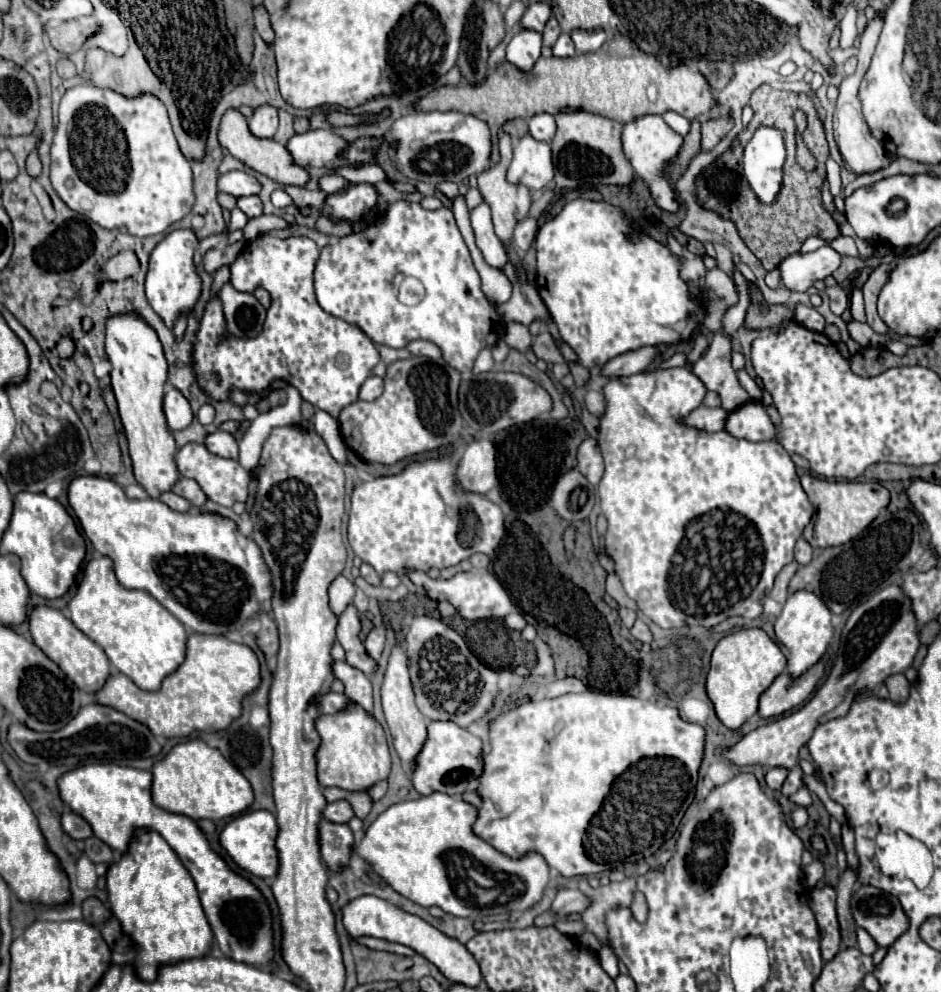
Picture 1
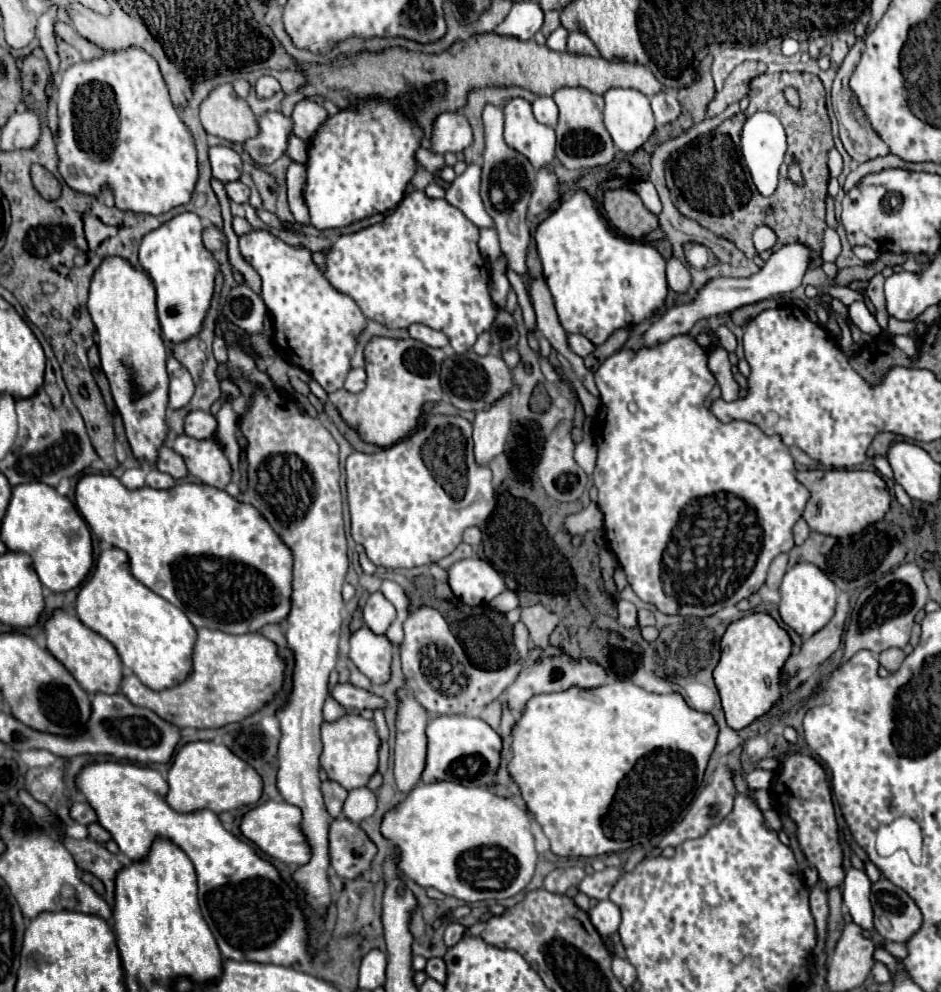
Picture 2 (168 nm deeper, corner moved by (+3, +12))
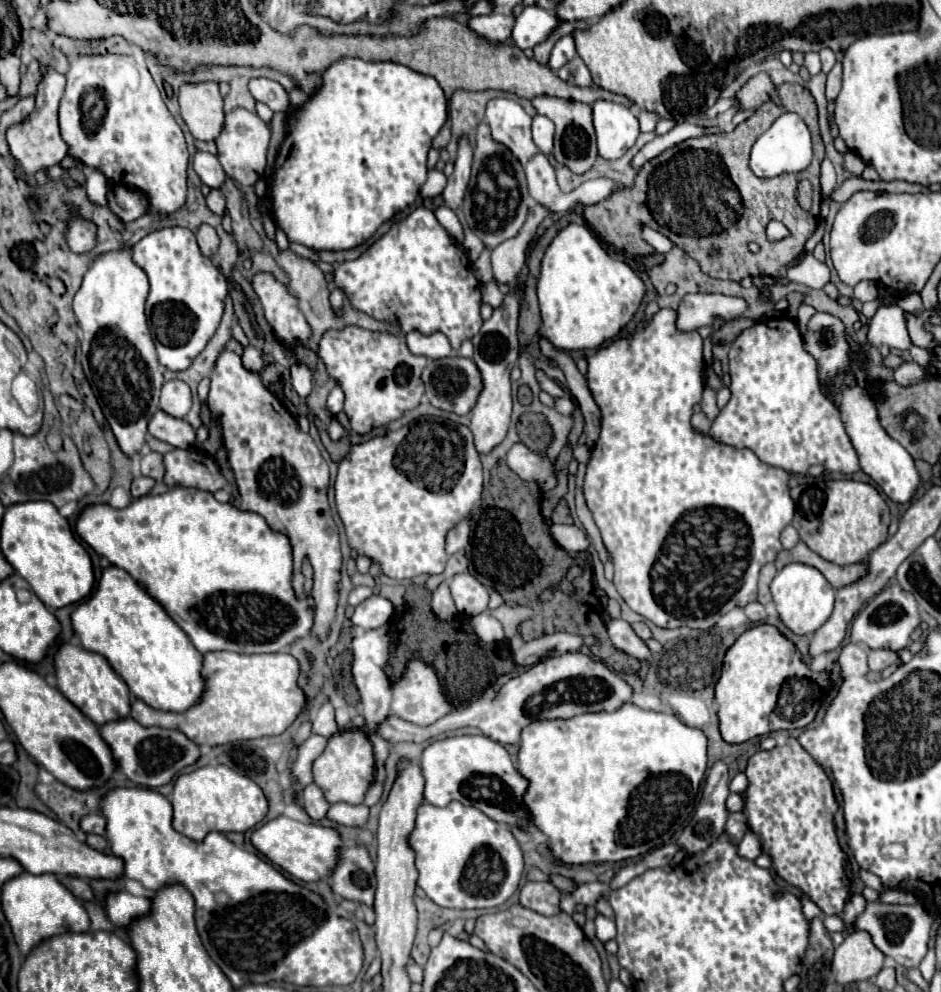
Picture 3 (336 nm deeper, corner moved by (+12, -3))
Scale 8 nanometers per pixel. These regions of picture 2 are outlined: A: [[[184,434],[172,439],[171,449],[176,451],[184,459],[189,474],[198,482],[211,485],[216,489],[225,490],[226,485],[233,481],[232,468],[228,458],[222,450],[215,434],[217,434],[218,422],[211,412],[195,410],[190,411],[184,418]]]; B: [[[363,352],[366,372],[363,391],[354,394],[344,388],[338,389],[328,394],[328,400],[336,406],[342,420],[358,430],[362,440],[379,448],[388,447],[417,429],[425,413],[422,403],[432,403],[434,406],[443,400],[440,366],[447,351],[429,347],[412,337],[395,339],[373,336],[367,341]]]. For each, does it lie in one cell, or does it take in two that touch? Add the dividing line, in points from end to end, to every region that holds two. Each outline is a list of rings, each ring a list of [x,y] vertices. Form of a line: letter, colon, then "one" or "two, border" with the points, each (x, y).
A: two, border (184, 434), (200, 439), (213, 437)
B: one

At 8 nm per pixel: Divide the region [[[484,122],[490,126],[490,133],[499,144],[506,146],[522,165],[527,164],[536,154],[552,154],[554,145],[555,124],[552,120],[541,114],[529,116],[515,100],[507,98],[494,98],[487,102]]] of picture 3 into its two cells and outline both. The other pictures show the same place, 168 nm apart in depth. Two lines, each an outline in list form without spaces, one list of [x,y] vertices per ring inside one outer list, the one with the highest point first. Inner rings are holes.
[[[509,97],[489,100],[484,122],[490,126],[493,140],[506,146],[522,165],[540,154],[532,139],[532,116],[515,100],[510,100]]]
[[[541,114],[532,116],[532,139],[540,153],[550,155],[554,145],[555,124]]]

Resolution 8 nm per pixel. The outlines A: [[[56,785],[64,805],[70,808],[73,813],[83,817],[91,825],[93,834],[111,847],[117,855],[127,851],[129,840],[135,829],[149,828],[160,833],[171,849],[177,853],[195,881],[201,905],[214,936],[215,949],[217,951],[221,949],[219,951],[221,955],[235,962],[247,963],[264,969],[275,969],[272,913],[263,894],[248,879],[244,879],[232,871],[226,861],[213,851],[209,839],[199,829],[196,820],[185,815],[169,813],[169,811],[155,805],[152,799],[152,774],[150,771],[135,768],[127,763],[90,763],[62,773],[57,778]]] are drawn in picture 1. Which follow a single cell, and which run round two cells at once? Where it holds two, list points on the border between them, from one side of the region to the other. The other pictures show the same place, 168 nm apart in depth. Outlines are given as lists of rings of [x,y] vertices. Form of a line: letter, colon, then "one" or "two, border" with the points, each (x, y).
A: one

